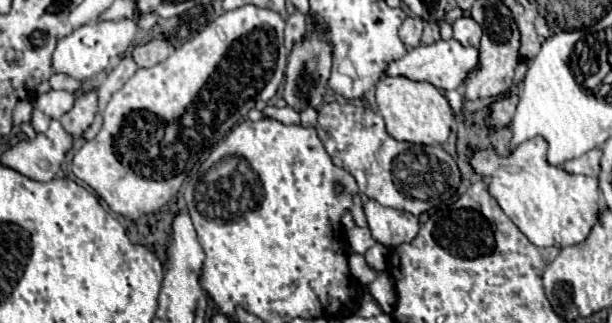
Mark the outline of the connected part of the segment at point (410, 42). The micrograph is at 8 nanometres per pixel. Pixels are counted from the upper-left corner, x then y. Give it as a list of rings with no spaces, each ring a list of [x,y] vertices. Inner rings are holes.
[[[407,18],[403,22],[403,26],[399,28],[399,36],[407,48],[419,46],[421,34],[423,34],[423,20],[419,20],[419,18]]]

